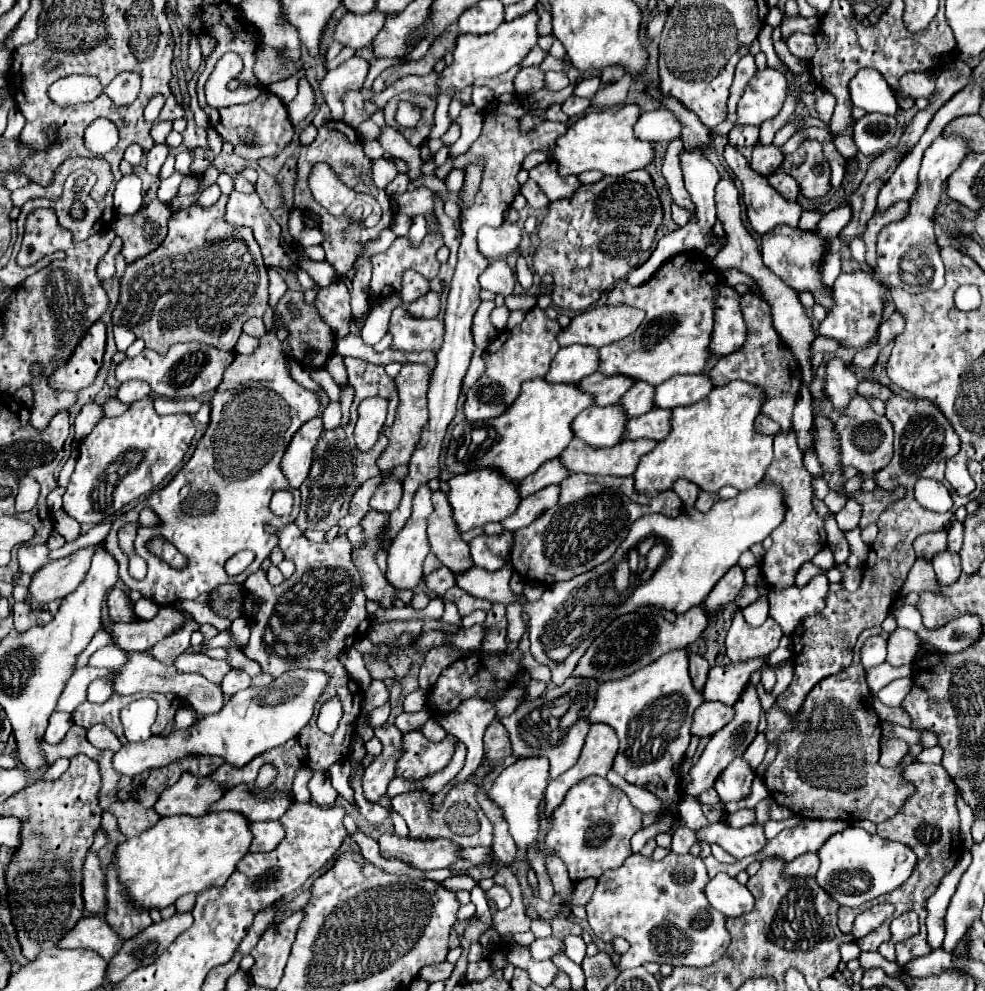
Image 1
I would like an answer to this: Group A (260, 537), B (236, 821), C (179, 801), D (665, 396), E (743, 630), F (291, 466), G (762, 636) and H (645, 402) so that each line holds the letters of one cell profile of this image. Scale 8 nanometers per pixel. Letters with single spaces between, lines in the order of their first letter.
A
B
C
D
E G
F
H

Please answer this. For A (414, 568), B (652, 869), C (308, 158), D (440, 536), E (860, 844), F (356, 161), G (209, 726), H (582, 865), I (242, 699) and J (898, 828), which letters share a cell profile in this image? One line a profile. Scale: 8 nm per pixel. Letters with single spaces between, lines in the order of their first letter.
A
B
C F
D
E
G I
H
J

